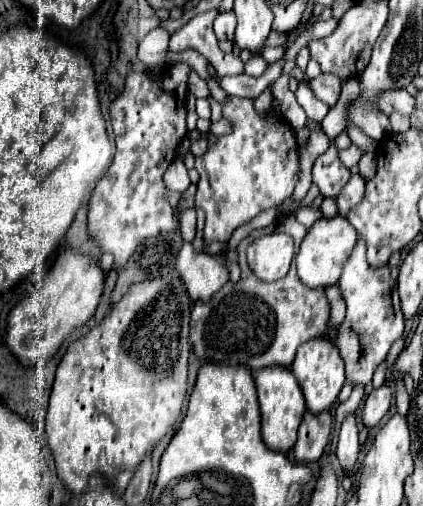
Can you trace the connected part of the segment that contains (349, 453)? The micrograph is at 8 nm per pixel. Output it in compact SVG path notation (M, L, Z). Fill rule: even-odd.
M354 412L346 414L342 424L340 424L340 432L338 432L338 446L336 446L336 456L340 466L348 472L354 468L356 458L360 452L360 444L358 444L358 426L356 426L356 416Z

